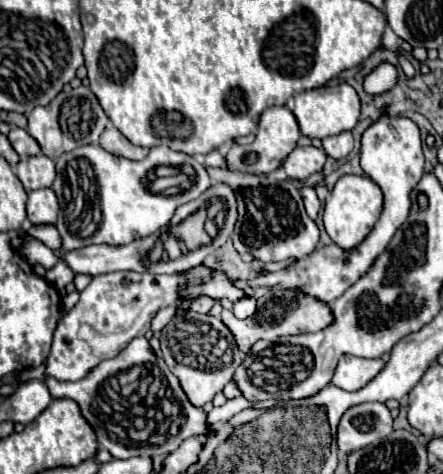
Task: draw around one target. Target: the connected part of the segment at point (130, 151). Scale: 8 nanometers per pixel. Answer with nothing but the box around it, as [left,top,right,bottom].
[99,124,147,160]

